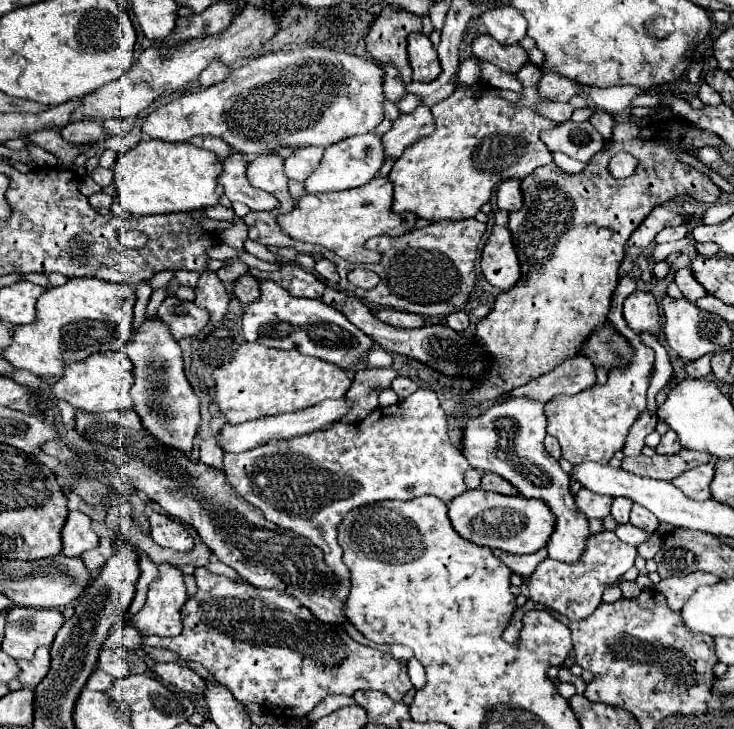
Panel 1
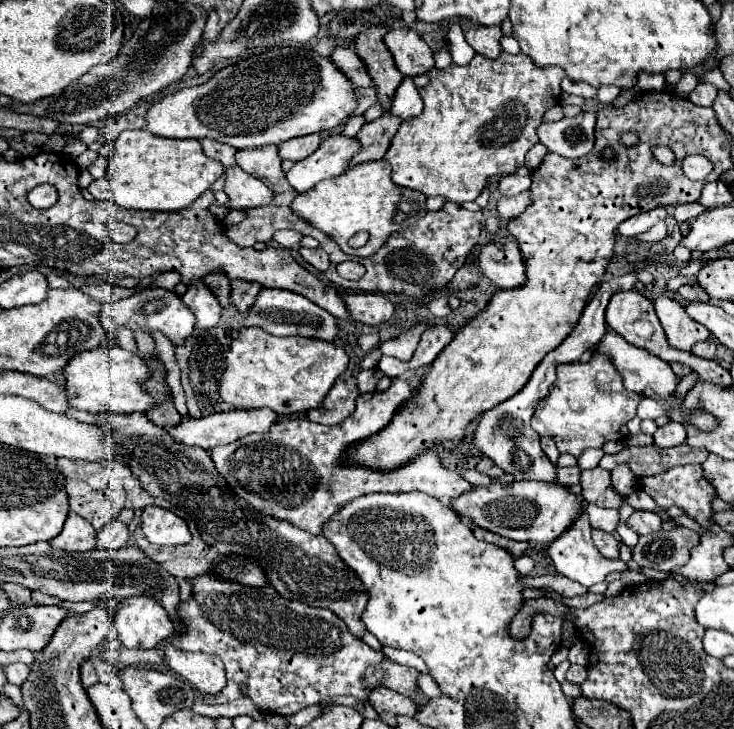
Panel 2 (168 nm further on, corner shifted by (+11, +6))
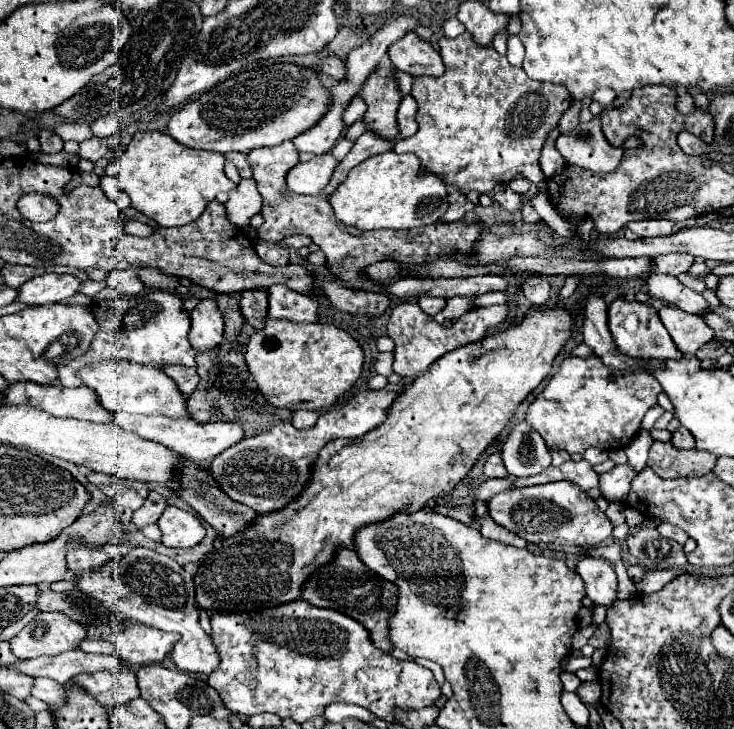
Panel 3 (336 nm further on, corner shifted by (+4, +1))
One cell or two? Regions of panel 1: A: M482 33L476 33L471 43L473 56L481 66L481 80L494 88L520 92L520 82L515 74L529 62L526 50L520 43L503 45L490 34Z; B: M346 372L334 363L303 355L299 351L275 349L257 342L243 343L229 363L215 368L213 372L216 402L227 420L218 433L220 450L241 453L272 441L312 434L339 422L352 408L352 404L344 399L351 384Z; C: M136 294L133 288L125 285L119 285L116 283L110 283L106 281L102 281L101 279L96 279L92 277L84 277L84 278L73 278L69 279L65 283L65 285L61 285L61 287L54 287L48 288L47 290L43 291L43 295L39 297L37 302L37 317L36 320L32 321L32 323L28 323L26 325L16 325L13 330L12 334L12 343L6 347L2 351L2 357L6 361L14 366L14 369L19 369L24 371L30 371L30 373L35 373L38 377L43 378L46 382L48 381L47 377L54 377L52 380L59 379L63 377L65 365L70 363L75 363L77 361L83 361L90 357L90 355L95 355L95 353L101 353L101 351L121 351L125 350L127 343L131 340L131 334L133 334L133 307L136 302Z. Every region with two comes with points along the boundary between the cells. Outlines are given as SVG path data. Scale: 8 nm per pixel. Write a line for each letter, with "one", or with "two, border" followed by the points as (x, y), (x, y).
A: two, border (478, 59), (485, 59), (514, 75)
B: two, border (343, 398), (326, 398), (316, 404), (293, 412), (270, 414), (239, 423), (227, 422)
C: one

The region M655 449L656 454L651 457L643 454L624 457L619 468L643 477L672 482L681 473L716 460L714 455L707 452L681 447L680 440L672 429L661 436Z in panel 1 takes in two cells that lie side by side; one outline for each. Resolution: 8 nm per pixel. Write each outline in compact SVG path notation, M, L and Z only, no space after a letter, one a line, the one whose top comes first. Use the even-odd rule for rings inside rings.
M669 429L665 435L661 436L660 443L655 447L656 453L660 455L675 455L679 453L683 447L681 447L680 440L677 439L677 435L672 429Z
M683 448L675 455L660 455L656 453L651 457L643 454L626 456L622 459L619 468L643 477L672 482L681 473L705 463L715 462L715 460L714 455L707 452Z

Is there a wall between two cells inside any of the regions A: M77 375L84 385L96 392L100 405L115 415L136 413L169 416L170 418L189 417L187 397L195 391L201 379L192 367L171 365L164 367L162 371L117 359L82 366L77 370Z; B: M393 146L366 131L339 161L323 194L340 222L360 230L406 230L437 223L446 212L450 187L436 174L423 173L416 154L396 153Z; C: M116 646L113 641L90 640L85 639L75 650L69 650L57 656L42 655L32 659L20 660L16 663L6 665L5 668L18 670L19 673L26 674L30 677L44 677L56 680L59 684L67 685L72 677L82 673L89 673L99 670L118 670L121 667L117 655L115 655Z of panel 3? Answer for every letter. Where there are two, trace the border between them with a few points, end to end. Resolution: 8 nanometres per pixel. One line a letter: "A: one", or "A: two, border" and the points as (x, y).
A: two, border (163, 372), (175, 382), (177, 388), (186, 397)
B: two, border (392, 150), (388, 149), (381, 153), (376, 153), (360, 161), (327, 197)
C: two, border (78, 647), (87, 652), (114, 655)

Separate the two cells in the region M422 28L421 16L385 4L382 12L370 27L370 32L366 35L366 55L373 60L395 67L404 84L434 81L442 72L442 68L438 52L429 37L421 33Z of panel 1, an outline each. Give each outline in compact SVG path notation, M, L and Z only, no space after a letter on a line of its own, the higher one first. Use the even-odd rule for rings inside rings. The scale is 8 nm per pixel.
M385 4L382 12L370 27L365 38L368 57L395 67L404 84L412 82L406 38L413 32L422 31L421 16Z
M413 32L406 38L406 44L412 82L429 82L437 79L442 68L438 52L429 37L421 32Z

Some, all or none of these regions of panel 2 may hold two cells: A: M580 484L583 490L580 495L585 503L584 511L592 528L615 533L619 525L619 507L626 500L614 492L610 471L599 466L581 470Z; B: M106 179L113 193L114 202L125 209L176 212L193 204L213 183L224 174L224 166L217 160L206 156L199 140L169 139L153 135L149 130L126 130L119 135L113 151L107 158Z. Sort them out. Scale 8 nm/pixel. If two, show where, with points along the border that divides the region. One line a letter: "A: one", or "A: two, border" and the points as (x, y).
A: two, border (585, 505), (590, 503), (597, 507), (614, 507), (618, 510)
B: one

